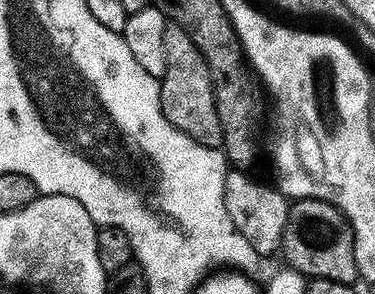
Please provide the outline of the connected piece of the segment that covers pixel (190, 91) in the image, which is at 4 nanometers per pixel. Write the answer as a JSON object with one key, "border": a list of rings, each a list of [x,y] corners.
{"border":[[[169,22],[166,29],[166,73],[160,80],[160,104],[166,121],[170,121],[170,125],[182,133],[194,137],[194,141],[207,147],[220,147],[223,144],[224,130],[220,109],[216,106],[212,70],[192,40],[192,34],[174,22]]]}

